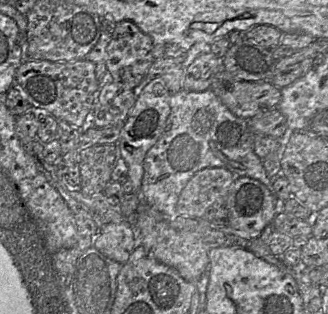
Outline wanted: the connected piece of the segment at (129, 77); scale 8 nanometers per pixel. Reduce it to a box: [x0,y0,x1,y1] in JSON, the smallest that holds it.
[106,20,154,89]

